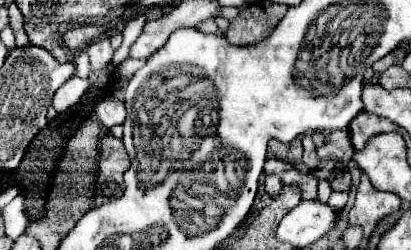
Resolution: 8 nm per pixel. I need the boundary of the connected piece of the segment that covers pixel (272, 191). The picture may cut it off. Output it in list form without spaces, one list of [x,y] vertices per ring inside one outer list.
[[[267,176],[267,180],[265,180],[265,192],[271,198],[277,198],[281,194],[281,188],[283,188],[283,184],[281,184],[281,180],[277,176]]]

